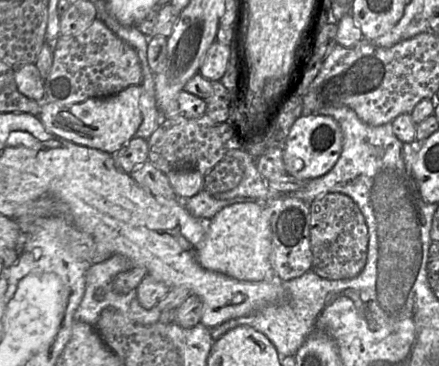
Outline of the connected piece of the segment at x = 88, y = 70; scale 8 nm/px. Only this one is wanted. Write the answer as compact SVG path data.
M96 18L83 32L58 37L51 70L44 79L45 100L72 105L89 98L115 95L132 85L140 85L142 79L140 61L134 48Z

